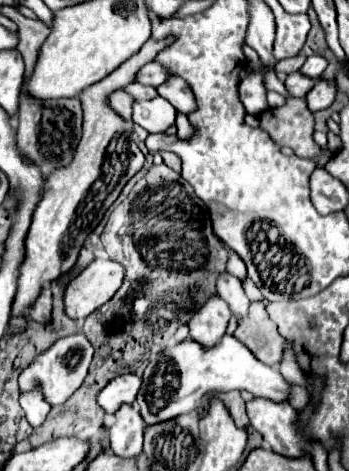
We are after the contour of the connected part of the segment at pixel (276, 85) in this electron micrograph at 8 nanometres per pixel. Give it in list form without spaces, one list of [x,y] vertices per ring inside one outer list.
[[[268,72],[268,74],[266,74],[266,88],[268,88],[269,91],[280,92],[284,98],[290,98],[290,94],[288,94],[286,88],[284,88],[284,83],[276,78],[274,72]]]

